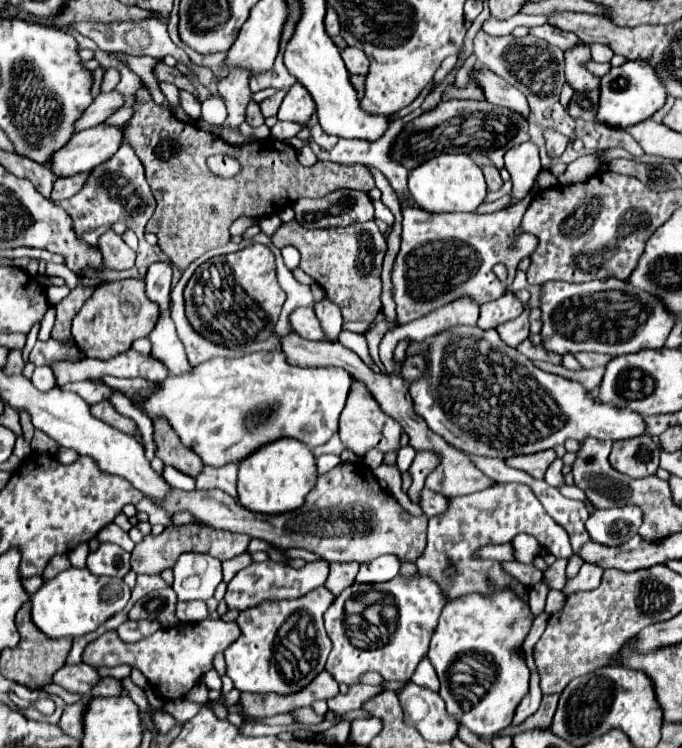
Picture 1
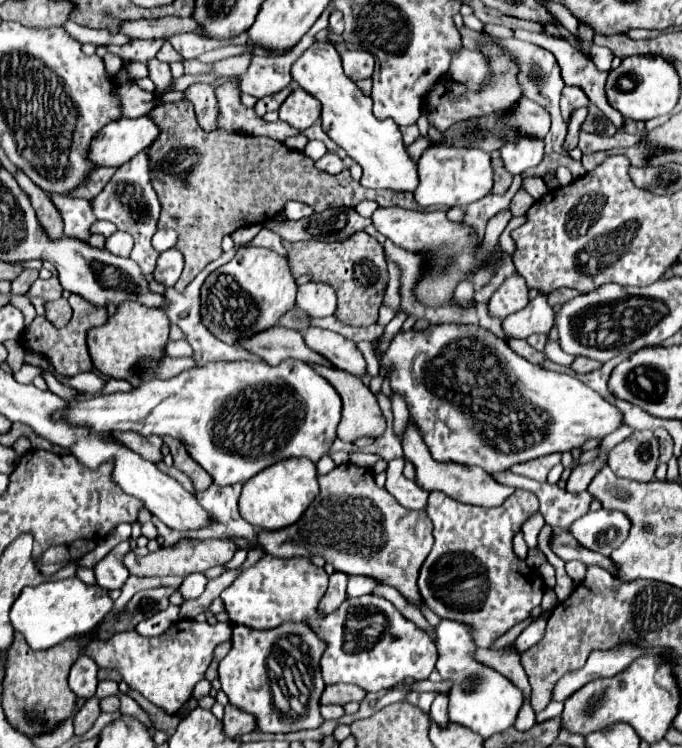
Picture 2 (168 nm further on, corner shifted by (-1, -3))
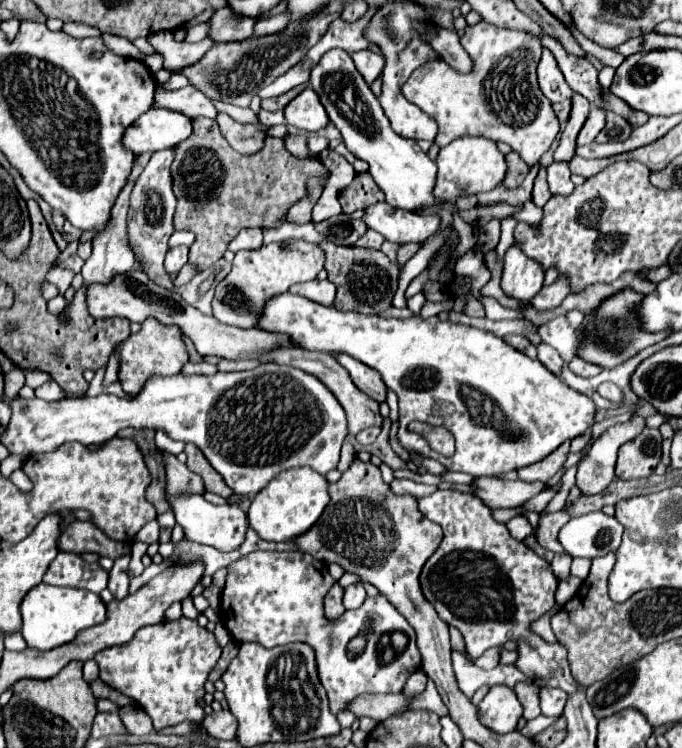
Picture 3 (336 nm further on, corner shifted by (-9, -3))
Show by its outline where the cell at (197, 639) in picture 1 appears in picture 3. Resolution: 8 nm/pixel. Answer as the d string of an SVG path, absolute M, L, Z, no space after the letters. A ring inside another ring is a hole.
M181 616L179 620L173 620L173 622L163 620L159 624L141 628L131 642L121 646L111 646L99 652L95 656L95 662L99 664L99 678L111 688L115 688L117 692L133 698L151 716L153 726L159 732L167 726L175 726L181 722L191 722L197 726L203 722L205 712L201 706L197 706L197 700L203 698L205 694L203 686L207 682L209 672L215 668L219 656L221 656L221 648L217 646L215 636L207 628L201 628L197 620L189 620Z

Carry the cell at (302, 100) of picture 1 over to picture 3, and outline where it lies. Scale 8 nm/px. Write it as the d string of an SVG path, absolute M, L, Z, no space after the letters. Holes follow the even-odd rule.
M305 88L297 98L293 98L283 114L289 126L307 132L317 132L329 124L329 116L313 88Z

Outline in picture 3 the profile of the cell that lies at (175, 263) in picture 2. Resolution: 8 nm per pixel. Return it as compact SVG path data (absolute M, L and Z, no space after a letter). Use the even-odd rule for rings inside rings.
M187 246L169 248L169 252L165 256L165 270L167 270L167 274L177 274L183 268L183 264L187 262L187 252L189 252Z

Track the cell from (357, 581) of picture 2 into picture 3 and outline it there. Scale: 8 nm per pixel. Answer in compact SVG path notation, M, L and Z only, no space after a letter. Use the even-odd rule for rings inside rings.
M353 584L353 586L347 586L345 588L345 594L343 594L343 606L345 610L355 610L363 604L365 600L365 590L361 584Z

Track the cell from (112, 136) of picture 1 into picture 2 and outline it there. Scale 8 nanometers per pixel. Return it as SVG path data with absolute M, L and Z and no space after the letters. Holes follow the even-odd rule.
M119 118L103 126L97 136L91 140L87 160L101 166L121 166L131 160L135 154L143 152L147 144L151 144L157 136L155 124L147 118Z

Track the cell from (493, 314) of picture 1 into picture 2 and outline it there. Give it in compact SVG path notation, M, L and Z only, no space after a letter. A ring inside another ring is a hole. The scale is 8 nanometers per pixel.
M511 276L503 282L503 286L491 296L489 300L489 316L503 320L505 316L519 312L527 306L527 292L525 280L521 276Z

